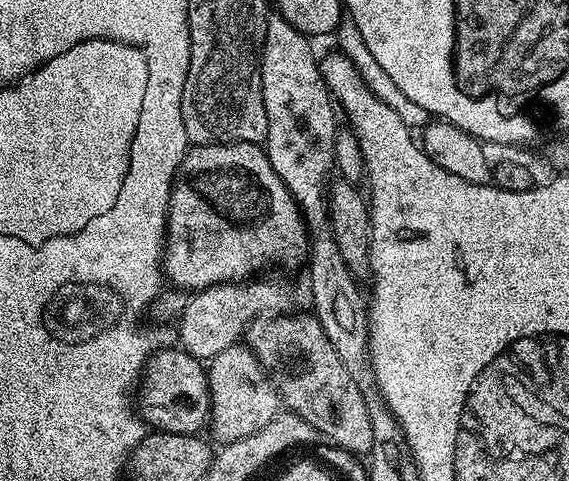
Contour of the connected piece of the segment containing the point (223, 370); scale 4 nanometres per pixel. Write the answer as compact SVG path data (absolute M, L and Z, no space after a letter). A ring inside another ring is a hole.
M237 343L229 350L221 350L221 354L209 361L206 369L207 385L211 391L209 432L220 440L220 445L237 442L237 438L249 438L249 434L261 430L261 426L279 415L279 392L250 348Z

